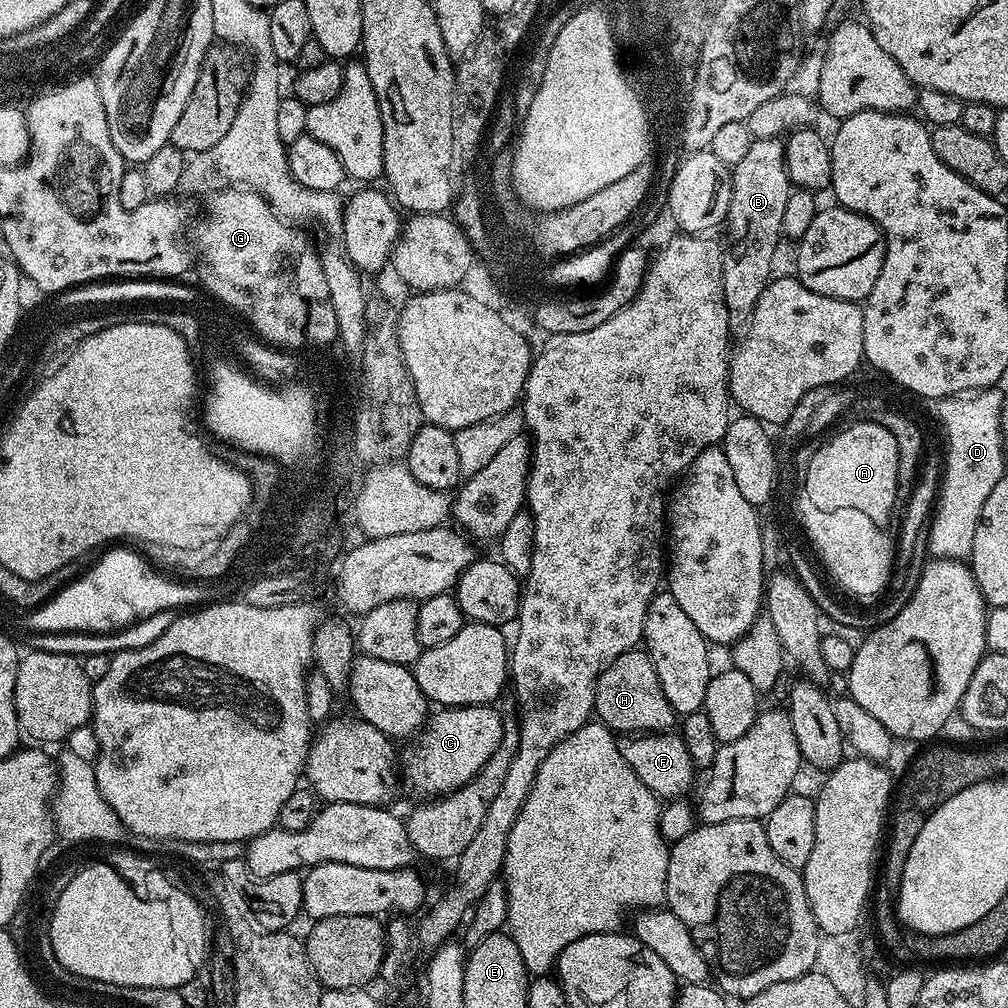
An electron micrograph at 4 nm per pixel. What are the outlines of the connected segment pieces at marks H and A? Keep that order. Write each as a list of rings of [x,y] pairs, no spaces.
[[[644,650],[623,652],[600,671],[600,677],[596,679],[594,712],[599,723],[605,724],[616,734],[664,734],[678,720],[670,702],[666,702],[666,694],[662,694],[658,670],[654,670],[654,662]]]
[[[875,419],[864,420],[861,424],[852,424],[849,428],[842,429],[837,436],[830,437],[806,464],[813,499],[823,504],[852,504],[856,508],[874,510],[875,516],[883,518],[885,510],[895,505],[896,492],[898,493],[898,485],[894,480],[894,457],[897,453],[898,442],[894,442],[894,434],[890,434],[890,430],[886,430],[886,426]]]

